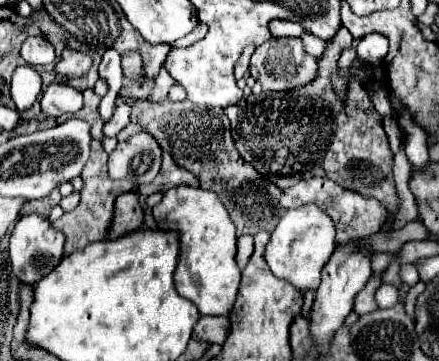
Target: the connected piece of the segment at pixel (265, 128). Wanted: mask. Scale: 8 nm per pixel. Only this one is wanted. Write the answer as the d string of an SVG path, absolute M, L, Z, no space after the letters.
M341 28L333 42L327 44L327 52L319 60L319 76L311 84L289 92L245 96L237 104L227 106L225 114L231 122L231 136L241 158L265 178L297 176L297 180L301 180L327 176L343 188L377 198L395 216L399 198L391 174L393 152L379 112L361 82L347 86L347 100L343 102L339 102L339 96L331 90L331 70L337 66L341 48L351 46L351 42L353 36L349 30Z

